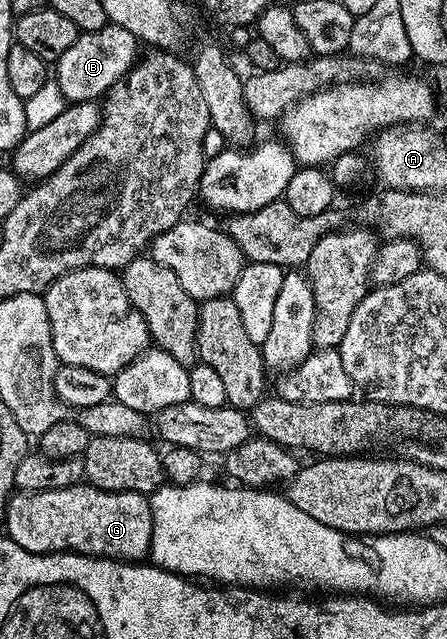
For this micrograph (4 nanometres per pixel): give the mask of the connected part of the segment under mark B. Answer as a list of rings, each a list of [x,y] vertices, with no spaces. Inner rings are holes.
[[[117,24],[102,26],[102,30],[80,32],[74,46],[54,62],[54,79],[68,104],[81,104],[87,100],[99,101],[107,97],[114,85],[121,83],[141,55],[142,45]]]

